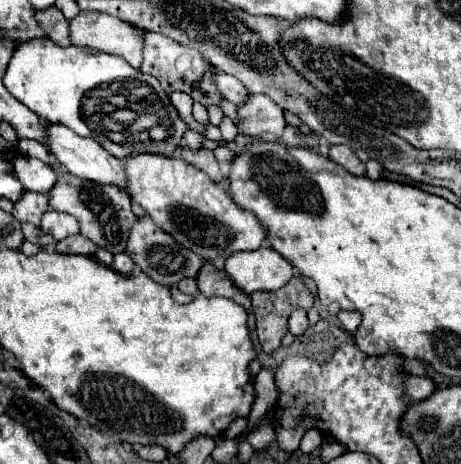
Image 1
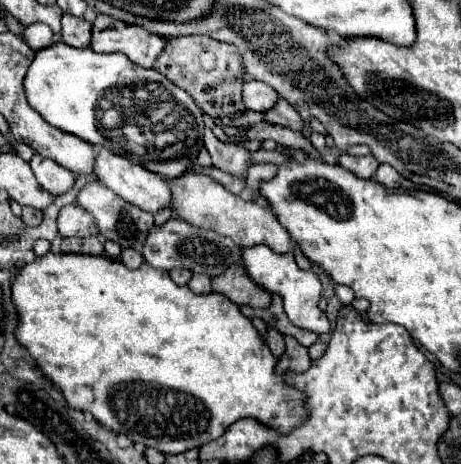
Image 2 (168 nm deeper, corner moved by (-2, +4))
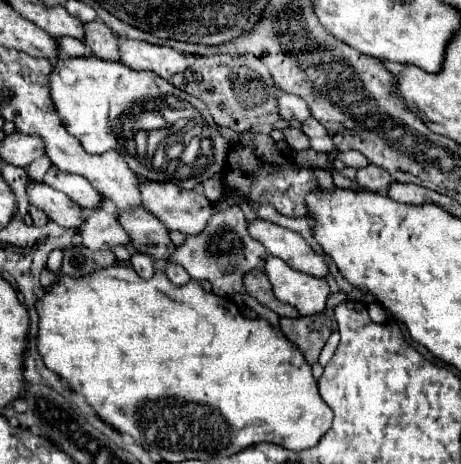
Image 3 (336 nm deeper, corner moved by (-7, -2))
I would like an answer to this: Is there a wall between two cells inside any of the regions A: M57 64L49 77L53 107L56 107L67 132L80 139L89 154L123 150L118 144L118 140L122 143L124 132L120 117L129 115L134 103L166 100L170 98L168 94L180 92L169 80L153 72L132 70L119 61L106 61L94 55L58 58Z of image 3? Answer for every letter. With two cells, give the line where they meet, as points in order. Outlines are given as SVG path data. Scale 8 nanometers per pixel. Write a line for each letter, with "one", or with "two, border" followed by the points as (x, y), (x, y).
A: one

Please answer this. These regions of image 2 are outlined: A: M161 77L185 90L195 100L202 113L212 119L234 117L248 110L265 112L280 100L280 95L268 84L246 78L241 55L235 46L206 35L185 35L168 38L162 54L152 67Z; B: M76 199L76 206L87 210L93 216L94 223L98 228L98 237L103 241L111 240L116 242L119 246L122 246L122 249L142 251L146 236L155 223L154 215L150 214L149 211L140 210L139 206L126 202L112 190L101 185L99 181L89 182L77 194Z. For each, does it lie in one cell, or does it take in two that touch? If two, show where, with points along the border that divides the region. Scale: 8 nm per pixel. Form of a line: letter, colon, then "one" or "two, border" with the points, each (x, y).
A: two, border (245, 77), (241, 84), (241, 100), (246, 108)
B: one

